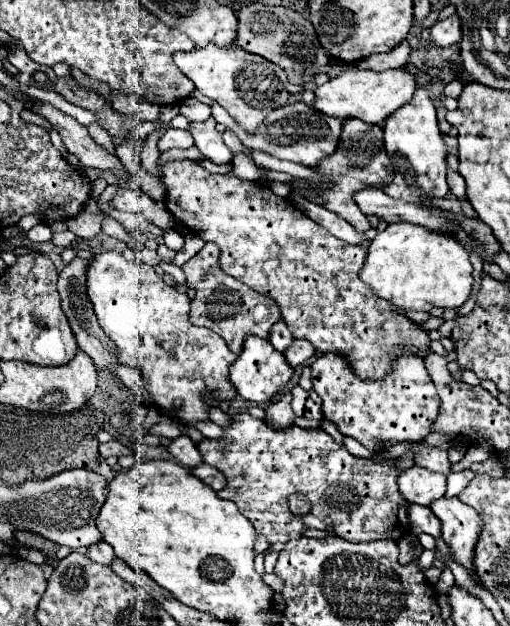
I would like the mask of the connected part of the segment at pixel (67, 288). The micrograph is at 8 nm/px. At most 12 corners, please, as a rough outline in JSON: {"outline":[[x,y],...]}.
{"outline":[[85,259],[59,273],[63,313],[77,345],[111,371],[115,345],[99,327],[85,291]]}

